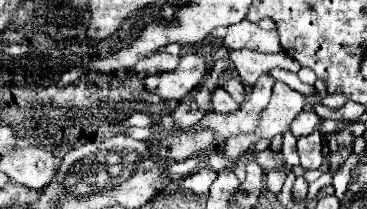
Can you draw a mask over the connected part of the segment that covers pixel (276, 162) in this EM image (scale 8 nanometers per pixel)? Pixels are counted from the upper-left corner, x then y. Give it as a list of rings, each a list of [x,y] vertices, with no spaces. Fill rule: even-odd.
[[[266,149],[266,151],[256,153],[256,163],[258,163],[258,165],[264,169],[264,171],[272,171],[272,169],[282,167],[286,161],[284,161],[282,153],[272,151],[272,149]]]

